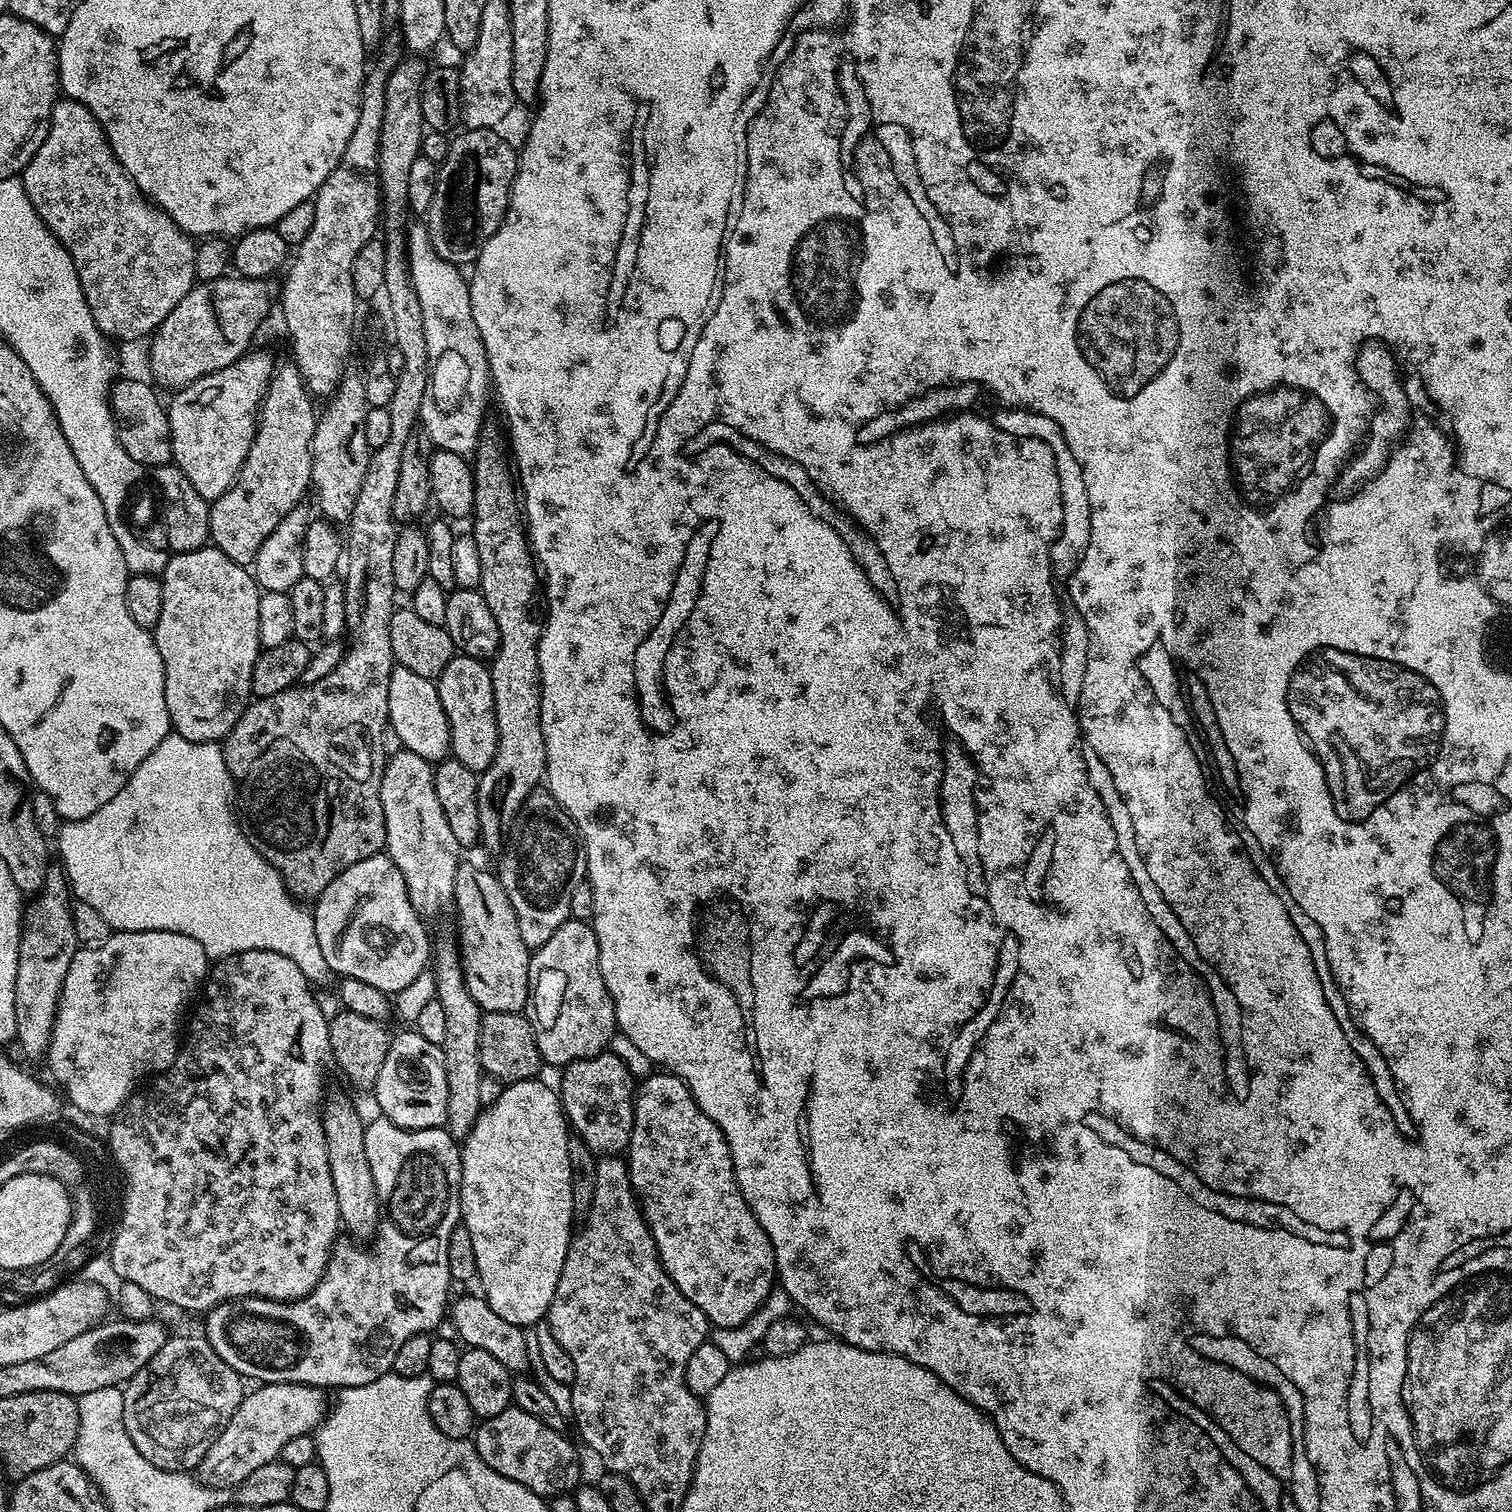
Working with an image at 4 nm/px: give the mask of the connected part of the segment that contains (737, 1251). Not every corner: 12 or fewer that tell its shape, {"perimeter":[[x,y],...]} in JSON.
{"perimeter":[[639,1081],[628,1177],[666,1274],[746,1322],[776,1255],[722,1130]]}

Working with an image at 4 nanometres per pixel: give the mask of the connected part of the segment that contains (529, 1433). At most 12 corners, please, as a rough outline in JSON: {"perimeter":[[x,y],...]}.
{"perimeter":[[515,1406],[474,1433],[486,1466],[545,1498],[581,1483],[580,1456]]}

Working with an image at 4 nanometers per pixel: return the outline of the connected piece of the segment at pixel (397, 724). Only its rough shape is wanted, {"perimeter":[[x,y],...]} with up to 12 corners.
{"perimeter":[[393,667],[388,723],[399,747],[449,755],[436,680]]}

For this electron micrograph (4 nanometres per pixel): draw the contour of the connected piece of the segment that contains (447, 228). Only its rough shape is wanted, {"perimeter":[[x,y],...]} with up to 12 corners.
{"perimeter":[[491,128],[451,137],[426,227],[472,266],[504,221],[518,152]]}

